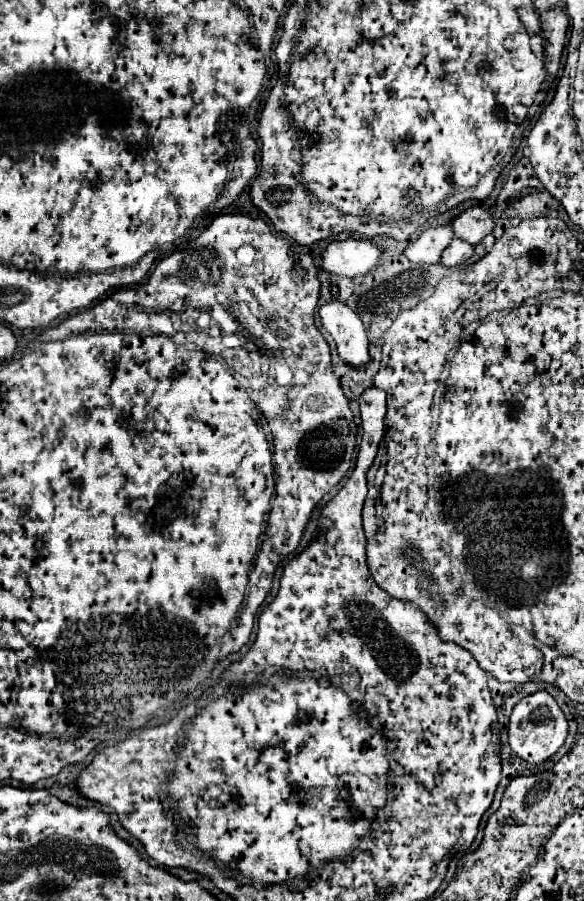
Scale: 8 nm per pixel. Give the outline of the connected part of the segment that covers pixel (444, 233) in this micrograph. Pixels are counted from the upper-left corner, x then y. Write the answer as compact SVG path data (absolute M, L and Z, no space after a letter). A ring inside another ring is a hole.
M449 226L427 228L419 234L415 242L411 242L405 248L403 254L415 264L437 264L441 252L447 248L451 240L453 240L453 230Z

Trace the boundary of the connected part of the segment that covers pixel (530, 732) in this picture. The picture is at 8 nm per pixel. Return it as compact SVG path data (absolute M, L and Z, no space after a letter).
M535 692L525 696L511 712L509 718L509 746L511 750L523 758L525 762L531 764L539 764L543 760L547 760L549 756L553 756L565 742L567 738L567 718L563 714L563 710L559 708L559 704L555 702L555 698L547 692Z

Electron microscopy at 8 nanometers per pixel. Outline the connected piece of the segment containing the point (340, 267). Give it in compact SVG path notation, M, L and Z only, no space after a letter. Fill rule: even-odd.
M347 238L341 242L331 242L325 248L325 252L321 254L323 258L321 268L331 274L357 278L369 272L371 268L375 268L379 256L381 256L381 248L377 242Z

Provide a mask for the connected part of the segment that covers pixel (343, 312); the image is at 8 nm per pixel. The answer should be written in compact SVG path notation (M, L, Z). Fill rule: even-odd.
M343 302L323 304L319 316L335 340L341 360L351 368L363 368L369 362L369 340L361 318Z

